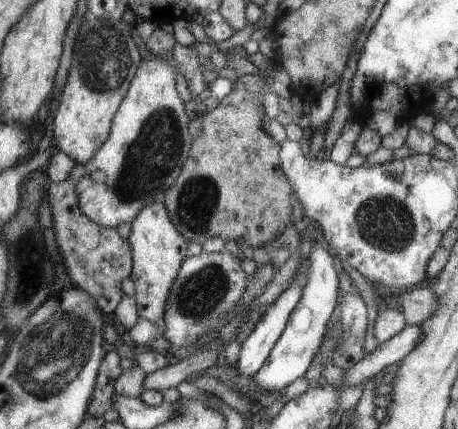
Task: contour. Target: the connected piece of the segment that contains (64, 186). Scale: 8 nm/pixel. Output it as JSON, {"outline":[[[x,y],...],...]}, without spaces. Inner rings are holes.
{"outline":[[[76,163],[63,181],[48,183],[47,199],[52,219],[52,233],[73,287],[89,294],[103,314],[111,313],[124,295],[119,283],[125,277],[130,277],[131,248],[127,239],[117,234],[116,228],[101,227],[80,211],[74,187],[83,174],[84,165]]]}

